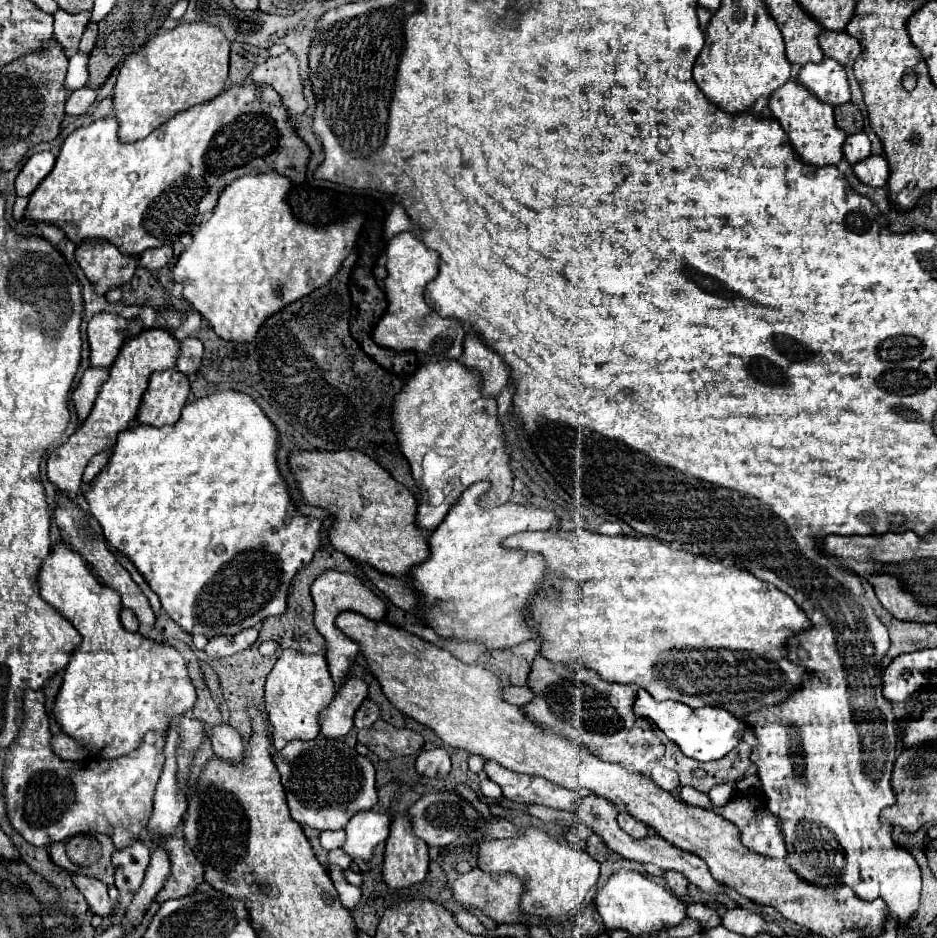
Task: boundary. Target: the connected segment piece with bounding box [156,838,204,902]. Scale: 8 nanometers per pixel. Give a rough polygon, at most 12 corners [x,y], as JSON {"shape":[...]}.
{"shape":[[184,838],[164,846],[172,858],[172,876],[156,902],[188,896],[202,880],[204,868]]}

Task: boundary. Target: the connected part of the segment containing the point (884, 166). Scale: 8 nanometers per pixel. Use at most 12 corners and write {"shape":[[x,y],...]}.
{"shape":[[884,156],[854,164],[854,174],[868,186],[884,188],[890,168]]}

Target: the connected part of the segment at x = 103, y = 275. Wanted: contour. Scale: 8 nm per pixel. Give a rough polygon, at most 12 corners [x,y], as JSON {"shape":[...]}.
{"shape":[[84,240],[76,260],[98,294],[128,282],[136,258]]}

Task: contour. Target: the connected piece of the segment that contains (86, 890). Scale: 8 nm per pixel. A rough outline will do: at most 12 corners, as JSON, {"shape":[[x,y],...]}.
{"shape":[[72,874],[94,914],[110,912],[108,886],[92,876]]}

